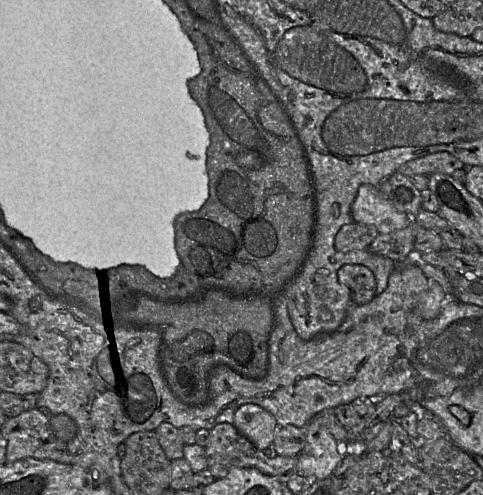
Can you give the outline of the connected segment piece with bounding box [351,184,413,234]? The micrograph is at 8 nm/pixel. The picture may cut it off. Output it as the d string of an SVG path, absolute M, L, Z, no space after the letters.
M363 184L351 206L354 223L374 227L379 234L406 228L413 222L408 214L398 211L377 186Z

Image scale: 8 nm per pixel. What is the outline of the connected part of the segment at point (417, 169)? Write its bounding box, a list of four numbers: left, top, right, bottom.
[397,152,465,177]

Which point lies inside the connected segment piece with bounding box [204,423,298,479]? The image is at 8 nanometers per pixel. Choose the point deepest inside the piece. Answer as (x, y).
(226, 448)

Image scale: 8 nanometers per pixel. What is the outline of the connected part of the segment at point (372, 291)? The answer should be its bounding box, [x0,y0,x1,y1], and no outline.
[338,265,376,305]

